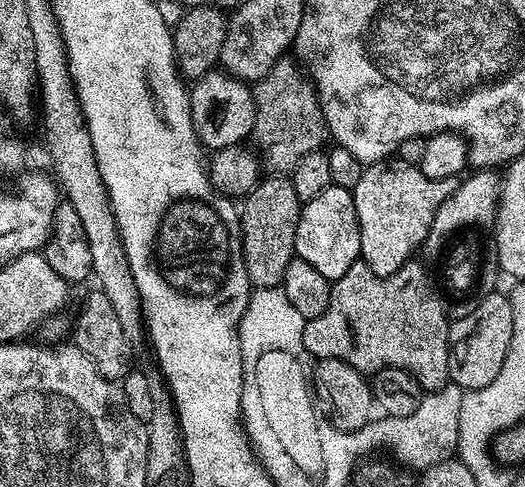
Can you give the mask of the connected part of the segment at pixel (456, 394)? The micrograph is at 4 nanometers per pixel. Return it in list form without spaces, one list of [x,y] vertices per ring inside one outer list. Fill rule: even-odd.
[[[449,381],[441,390],[424,394],[417,409],[408,417],[380,416],[379,419],[383,423],[395,423],[395,443],[387,439],[381,449],[400,454],[406,462],[401,461],[417,471],[427,470],[441,461],[454,458],[459,448],[457,438],[460,432],[463,392],[463,388]]]

